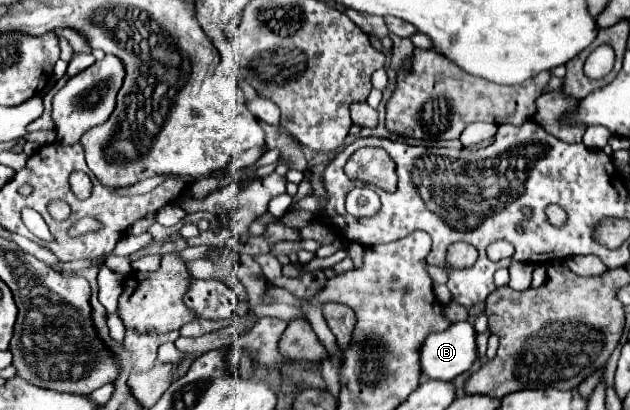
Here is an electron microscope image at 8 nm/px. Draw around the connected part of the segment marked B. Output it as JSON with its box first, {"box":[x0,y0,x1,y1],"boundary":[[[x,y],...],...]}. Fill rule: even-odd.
{"box":[420,322,478,382],"boundary":[[[452,322],[450,328],[428,334],[420,346],[420,370],[422,370],[420,382],[427,379],[451,381],[454,376],[466,372],[472,366],[478,352],[474,334],[476,332],[470,322]]]}

